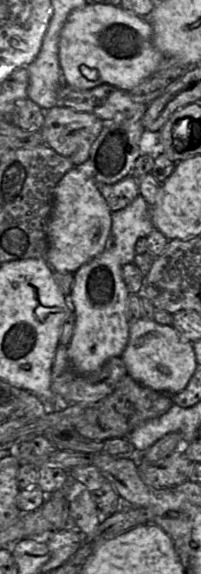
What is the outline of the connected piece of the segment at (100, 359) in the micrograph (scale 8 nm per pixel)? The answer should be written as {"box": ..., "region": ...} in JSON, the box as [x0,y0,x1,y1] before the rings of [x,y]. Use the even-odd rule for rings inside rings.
{"box":[67,249,130,375],"region":[[[109,249],[82,265],[73,275],[73,286],[70,295],[70,310],[73,308],[75,324],[73,335],[67,347],[67,355],[73,370],[80,375],[98,371],[112,357],[121,357],[129,340],[127,321],[127,303],[130,295],[122,277],[122,266],[118,258]]]}

